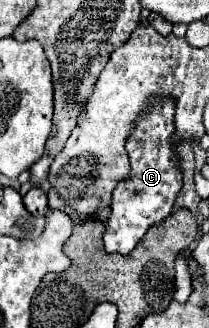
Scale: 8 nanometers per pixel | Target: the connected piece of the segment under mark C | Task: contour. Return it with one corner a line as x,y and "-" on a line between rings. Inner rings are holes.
163,100
157,108
145,112
141,120
137,120
137,128
129,134
127,152
131,158
131,176
129,180
117,184
113,192
111,216
107,220
105,232
105,250
129,254
137,242
143,238
149,226
165,220
171,210
177,192
181,190
183,178
177,168
175,148
169,148
169,136
173,134
173,104

